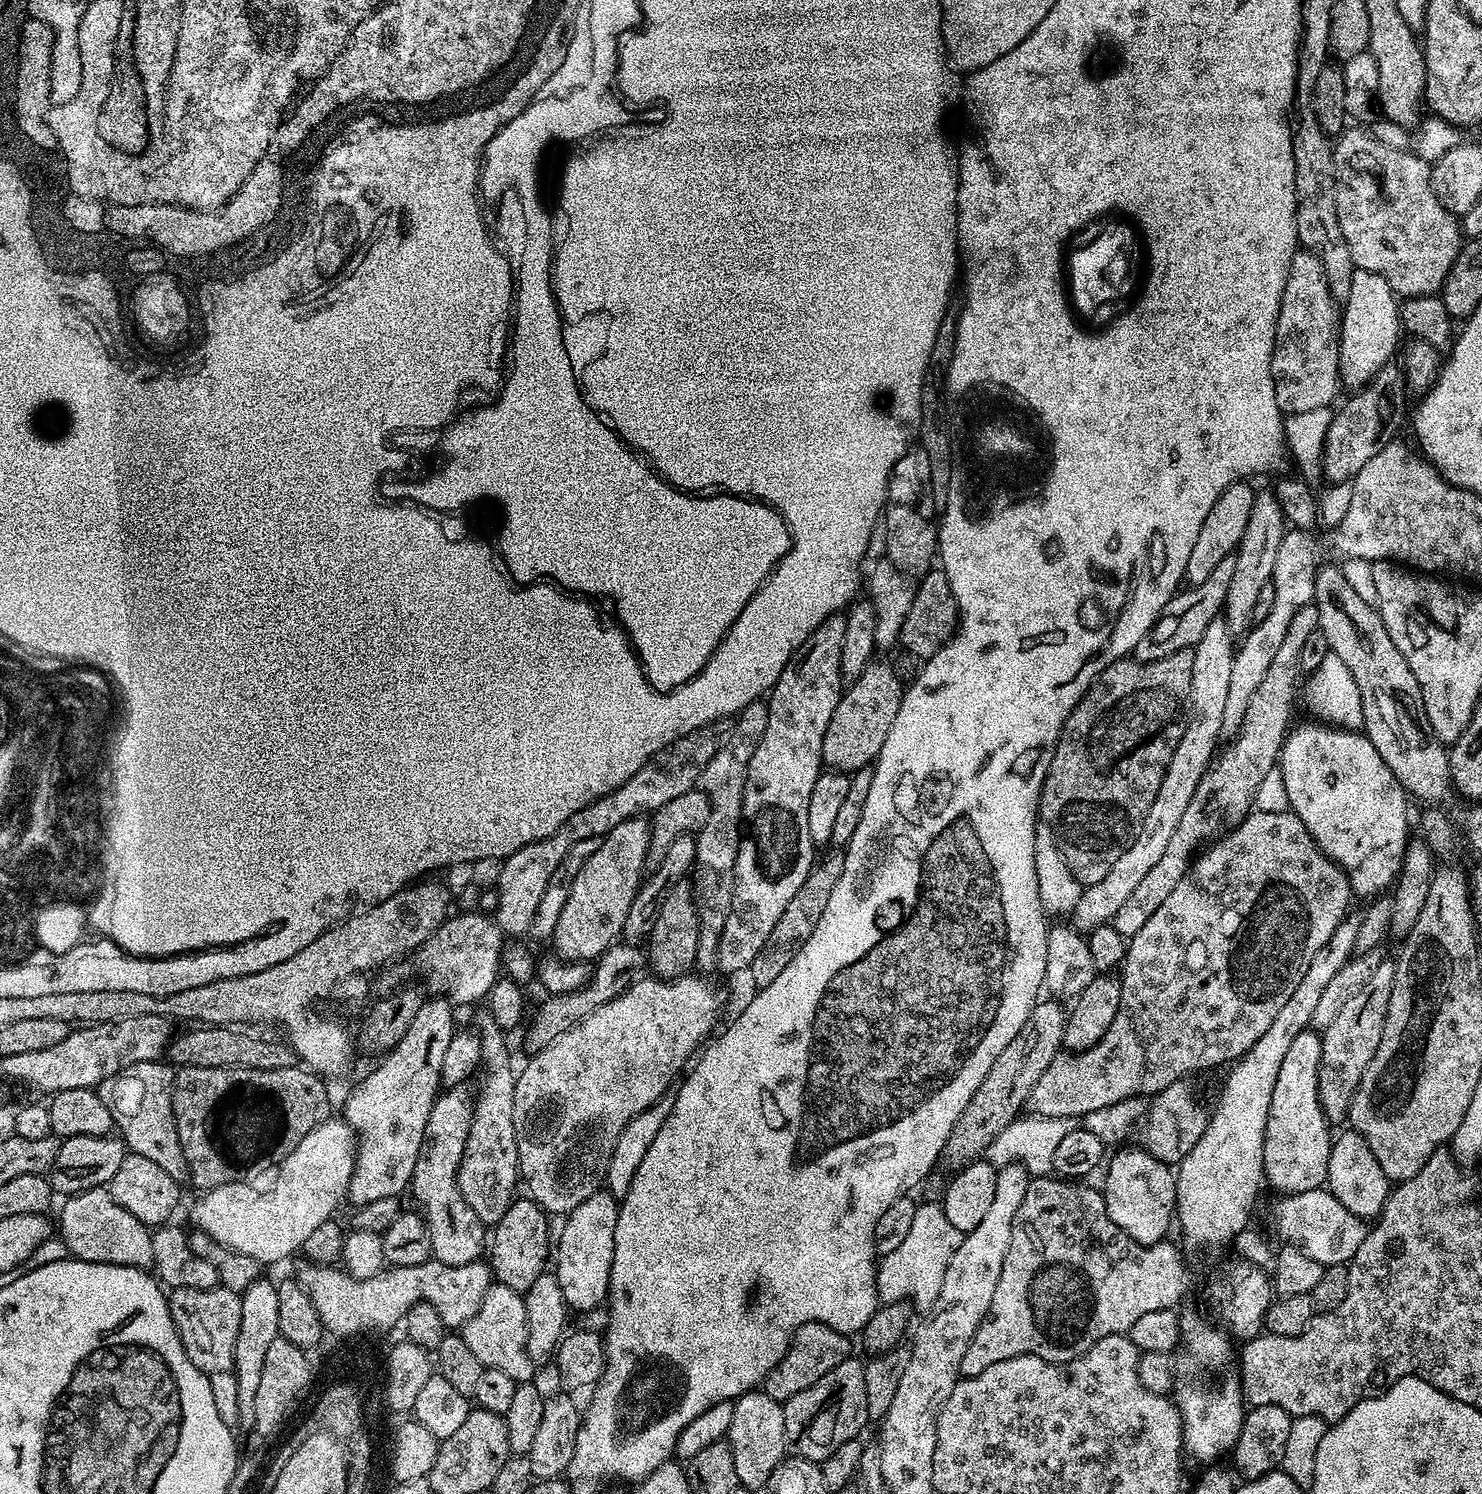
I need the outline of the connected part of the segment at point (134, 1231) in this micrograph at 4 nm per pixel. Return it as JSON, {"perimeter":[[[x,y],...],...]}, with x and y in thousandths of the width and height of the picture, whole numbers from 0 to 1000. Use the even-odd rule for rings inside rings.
{"perimeter":[[[72,795],[53,798],[43,804],[40,809],[39,827],[52,843],[64,846],[76,846],[86,849],[102,849],[104,847],[104,833],[101,820],[93,818],[88,810],[82,810]]]}

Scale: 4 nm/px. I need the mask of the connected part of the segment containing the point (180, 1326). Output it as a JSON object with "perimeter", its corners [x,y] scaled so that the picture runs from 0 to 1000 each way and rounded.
{"perimeter":[[[117,862],[113,865],[115,874],[115,882],[117,882],[117,888],[121,894],[123,901],[131,912],[139,920],[143,918],[157,918],[158,912],[158,898],[161,898],[161,888],[163,885],[163,874],[162,873],[162,865],[156,865],[154,862]]]}

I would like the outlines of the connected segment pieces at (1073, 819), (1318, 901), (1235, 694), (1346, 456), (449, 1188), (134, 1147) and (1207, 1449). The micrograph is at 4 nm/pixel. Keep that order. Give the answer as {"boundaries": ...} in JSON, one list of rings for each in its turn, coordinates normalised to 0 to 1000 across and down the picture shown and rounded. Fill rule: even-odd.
{"boundaries":[[[[795,434],[792,436],[783,438],[779,442],[770,443],[766,440],[752,442],[744,451],[740,452],[740,456],[733,462],[733,465],[725,475],[719,481],[718,488],[715,489],[715,493],[711,502],[711,507],[707,513],[707,517],[704,521],[704,525],[702,529],[702,539],[700,546],[704,551],[709,553],[709,556],[713,560],[714,566],[717,569],[717,574],[719,574],[719,580],[722,580],[722,584],[730,592],[735,592],[738,590],[744,590],[749,583],[749,580],[760,572],[761,565],[765,564],[768,556],[771,556],[771,550],[773,548],[773,542],[776,542],[776,537],[779,537],[779,531],[781,531],[781,526],[784,526],[784,519],[787,518],[787,514],[789,513],[789,507],[798,497],[798,491],[802,485],[802,478],[804,471],[803,465],[803,454],[806,451],[806,438],[804,434]]],[[[871,542],[843,544],[841,548],[835,554],[824,559],[820,564],[816,564],[808,572],[802,584],[798,588],[798,590],[795,590],[795,593],[792,593],[792,596],[787,600],[787,604],[784,604],[784,606],[781,606],[781,609],[776,612],[773,620],[771,620],[771,622],[768,622],[768,625],[765,625],[760,630],[761,637],[758,639],[757,650],[754,653],[756,673],[754,679],[752,679],[752,684],[749,684],[749,689],[746,689],[746,692],[744,692],[744,695],[738,700],[735,700],[735,703],[715,703],[709,711],[709,714],[704,717],[700,726],[695,730],[692,738],[693,744],[696,746],[706,748],[719,748],[720,747],[731,748],[738,743],[751,740],[753,738],[757,738],[758,736],[763,734],[779,734],[784,730],[787,730],[787,727],[804,721],[804,718],[812,718],[814,715],[821,715],[823,712],[829,714],[836,710],[842,705],[843,700],[846,700],[846,697],[849,697],[849,695],[852,695],[852,692],[854,692],[854,689],[857,689],[860,681],[864,677],[865,673],[870,669],[870,665],[873,665],[876,657],[879,657],[884,644],[887,644],[887,639],[889,639],[889,636],[892,636],[892,633],[897,631],[897,625],[900,625],[900,622],[903,622],[904,616],[910,612],[910,604],[912,602],[914,602],[914,598],[910,590],[909,584],[904,581],[888,566],[884,556],[881,556],[879,548],[876,548]]],[[[877,355],[867,355],[865,363],[862,365],[862,376],[860,376],[858,392],[860,392],[860,406],[857,411],[851,416],[845,417],[837,430],[833,443],[830,446],[830,462],[827,467],[827,476],[825,481],[825,493],[831,494],[837,489],[838,482],[841,481],[841,475],[843,473],[843,467],[846,462],[854,454],[854,448],[860,438],[865,432],[868,427],[868,422],[870,422],[870,416],[876,408],[883,406],[886,404],[888,384],[891,380],[891,369],[885,362],[885,356]]],[[[939,242],[918,262],[904,274],[901,274],[895,295],[893,297],[893,321],[899,324],[906,324],[917,319],[919,312],[930,304],[938,295],[945,291],[945,286],[948,286],[951,270],[947,268],[951,264],[950,258],[947,256],[947,247],[944,243]]],[[[310,726],[298,730],[290,743],[290,751],[287,751],[287,759],[282,770],[277,798],[282,801],[287,823],[290,826],[291,841],[301,847],[321,846],[328,838],[328,820],[320,813],[317,805],[312,802],[312,797],[308,790],[308,784],[313,774],[317,759],[317,751],[320,741],[320,731],[316,726]]],[[[110,709],[90,711],[80,719],[72,722],[66,730],[72,743],[74,743],[78,757],[90,774],[101,775],[119,791],[127,790],[126,772],[120,764],[120,756],[116,745],[116,725],[119,721],[117,713]]],[[[800,878],[797,880],[797,898],[792,906],[792,928],[789,932],[796,947],[798,971],[810,977],[812,981],[823,978],[821,977],[825,972],[833,970],[841,944],[841,930],[833,912],[833,905],[831,908],[832,895],[816,884],[807,878]]]]}

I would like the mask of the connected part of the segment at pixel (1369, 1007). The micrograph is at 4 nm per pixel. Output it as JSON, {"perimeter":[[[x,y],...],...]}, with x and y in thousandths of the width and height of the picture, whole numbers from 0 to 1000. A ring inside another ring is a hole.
{"perimeter":[[[939,642],[934,643],[923,653],[923,657],[902,676],[899,683],[892,688],[891,697],[892,697],[892,711],[889,714],[889,735],[893,744],[893,748],[897,751],[906,750],[911,743],[911,738],[919,724],[919,719],[922,719],[922,714],[924,714],[924,708],[930,703],[930,697],[933,697],[933,689],[935,676],[938,673],[938,663],[939,655],[942,651],[942,646]]]}

